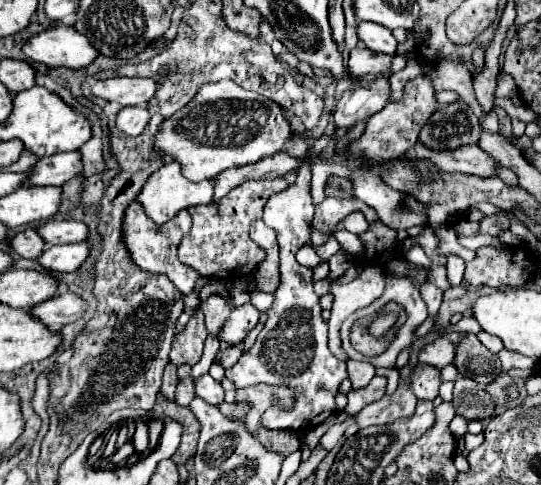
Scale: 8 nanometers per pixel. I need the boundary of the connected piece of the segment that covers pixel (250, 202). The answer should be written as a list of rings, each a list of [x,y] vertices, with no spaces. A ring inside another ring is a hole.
[[[283,178],[275,180],[249,180],[231,190],[227,196],[223,196],[219,202],[193,206],[189,210],[193,218],[191,232],[187,238],[181,240],[179,246],[179,260],[193,270],[197,270],[201,276],[219,276],[219,278],[231,278],[237,272],[237,278],[243,278],[257,270],[257,264],[263,262],[265,250],[257,246],[249,238],[249,226],[263,216],[263,208],[267,204],[267,198],[275,192],[285,190],[289,184]]]

